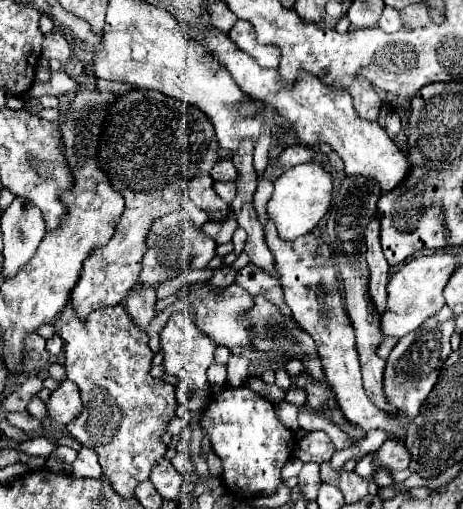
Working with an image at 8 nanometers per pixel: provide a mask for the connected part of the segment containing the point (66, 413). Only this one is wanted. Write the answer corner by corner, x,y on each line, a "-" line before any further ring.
69,379
59,383
57,391
51,393
51,399
46,403
49,416
58,423
67,425
75,417
79,417
83,405
79,397
79,387

